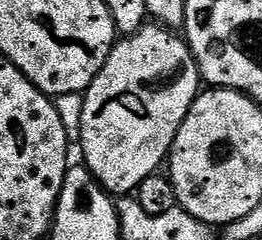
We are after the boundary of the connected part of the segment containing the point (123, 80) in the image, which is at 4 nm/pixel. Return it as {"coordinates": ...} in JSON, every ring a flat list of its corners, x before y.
{"coordinates":[[147,24,136,33,123,37,108,56,104,68,84,91,82,117,82,154,84,165,95,180,114,196,126,196,137,191,140,183,158,166,167,161,170,147,180,124,188,116,192,104,200,93,200,75,194,53,173,29]]}

